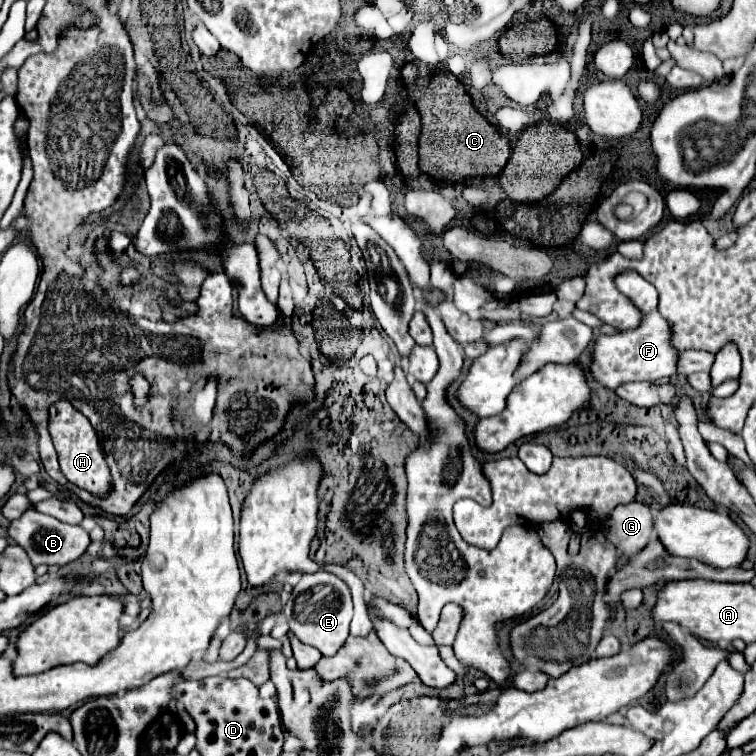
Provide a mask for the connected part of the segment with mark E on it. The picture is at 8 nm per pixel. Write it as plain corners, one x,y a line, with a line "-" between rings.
319,571
315,575
303,575
303,581
299,581
297,587
293,589
293,595
301,595
301,593
309,595
307,603
311,603
311,605
303,613
295,613
293,603
289,603
285,607
285,615
289,617
291,633
301,643
319,649
323,655
333,655
335,651
339,651
345,645
345,641
349,637
349,623
353,619
353,603
351,603
349,587
335,575

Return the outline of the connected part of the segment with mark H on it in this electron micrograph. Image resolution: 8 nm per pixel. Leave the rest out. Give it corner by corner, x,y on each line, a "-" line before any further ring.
61,399
61,401
55,401
53,405
49,405
47,417
49,417
49,435
51,435
51,441
53,441
57,457
59,457
61,473
67,477
67,481
81,489
87,489
95,497
109,497
113,493
109,465
105,461
99,435
93,429
93,425
89,423
89,419
83,413
79,413
79,409
75,409
71,405
71,401
67,401
67,399

